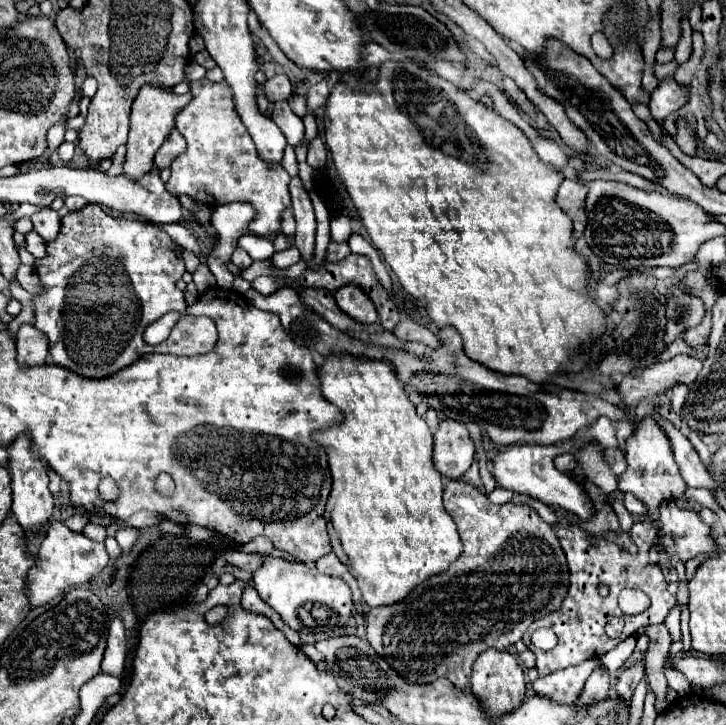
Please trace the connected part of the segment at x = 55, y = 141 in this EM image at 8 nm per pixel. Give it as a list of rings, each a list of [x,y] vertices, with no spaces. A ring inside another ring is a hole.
[[[64,122],[56,124],[56,128],[50,128],[50,132],[48,132],[48,144],[50,144],[50,150],[56,150],[62,142],[64,142]]]

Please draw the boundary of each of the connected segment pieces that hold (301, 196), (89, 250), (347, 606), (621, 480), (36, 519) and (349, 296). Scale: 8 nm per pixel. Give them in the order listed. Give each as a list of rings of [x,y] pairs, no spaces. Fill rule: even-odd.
[[[294,176],[290,180],[290,196],[292,196],[292,208],[296,218],[296,236],[294,246],[300,250],[302,258],[310,262],[314,254],[314,234],[316,234],[316,220],[314,220],[314,208],[310,202],[308,192],[302,186],[300,176]]]
[[[86,204],[84,208],[70,212],[62,218],[56,240],[46,244],[46,256],[36,258],[34,270],[40,278],[42,290],[32,294],[34,302],[34,326],[46,332],[50,340],[50,354],[58,366],[70,368],[88,378],[102,378],[114,374],[134,360],[150,352],[172,354],[204,354],[216,344],[216,326],[210,318],[194,318],[186,314],[184,292],[176,290],[176,282],[186,272],[180,246],[152,222],[118,222],[110,214],[102,212],[98,204]],[[178,310],[184,318],[178,320],[168,340],[158,346],[148,346],[142,340],[144,328],[158,320],[162,314]]]
[[[264,556],[262,566],[252,574],[254,588],[260,598],[280,614],[280,618],[300,634],[328,632],[330,628],[344,626],[352,616],[352,594],[344,580],[314,572],[302,562]]]
[[[646,414],[636,424],[634,434],[626,440],[626,460],[628,460],[628,470],[622,476],[618,476],[618,490],[632,492],[648,506],[648,516],[652,520],[658,520],[658,504],[662,500],[678,498],[686,490],[686,482],[680,476],[670,440],[654,420],[654,414]],[[640,472],[644,472],[644,476],[640,476]]]
[[[18,436],[18,442],[8,448],[8,456],[12,474],[12,512],[26,532],[42,532],[54,512],[54,498],[48,490],[48,470],[26,436]]]
[[[344,284],[334,292],[334,298],[340,310],[346,312],[350,318],[364,322],[364,324],[372,324],[378,320],[374,302],[366,296],[366,292],[360,286]]]

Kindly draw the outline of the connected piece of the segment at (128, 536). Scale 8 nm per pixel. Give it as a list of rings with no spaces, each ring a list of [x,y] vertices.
[[[132,528],[120,530],[120,532],[118,532],[118,544],[120,544],[120,548],[122,548],[124,552],[128,552],[128,550],[132,548],[132,544],[136,542],[136,536],[138,536],[138,532],[132,530]]]

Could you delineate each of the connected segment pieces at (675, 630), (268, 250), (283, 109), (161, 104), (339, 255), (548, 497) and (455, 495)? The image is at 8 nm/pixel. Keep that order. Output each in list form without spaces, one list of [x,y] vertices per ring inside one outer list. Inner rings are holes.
[[[676,606],[676,608],[672,608],[672,610],[668,612],[668,616],[666,616],[664,624],[668,626],[668,630],[670,630],[670,634],[672,634],[672,638],[674,638],[674,640],[682,638],[682,632],[680,632],[680,608],[678,608],[678,606]]]
[[[244,234],[238,238],[238,246],[248,252],[252,260],[268,260],[274,254],[274,246],[270,240],[256,236],[256,234]]]
[[[286,100],[282,102],[276,102],[274,104],[274,112],[272,112],[272,120],[278,124],[278,128],[284,132],[288,144],[296,146],[304,140],[304,124],[302,124],[302,118],[298,118]]]
[[[144,84],[132,104],[132,114],[130,114],[130,136],[128,136],[128,152],[126,152],[126,162],[124,162],[124,174],[126,176],[144,176],[146,172],[152,170],[154,166],[154,154],[162,146],[162,142],[168,138],[170,130],[176,126],[176,116],[178,112],[192,100],[189,92],[186,96],[174,94],[172,88],[160,88],[158,84]]]
[[[330,242],[330,246],[328,246],[328,254],[326,254],[326,260],[342,260],[342,258],[346,258],[348,254],[350,254],[348,244],[334,244],[334,242]]]
[[[522,444],[522,446],[512,446],[506,452],[498,452],[488,468],[490,474],[496,478],[500,488],[512,490],[514,494],[528,494],[536,500],[540,500],[542,504],[548,506],[562,506],[570,512],[574,512],[576,516],[580,516],[582,520],[592,516],[592,502],[586,496],[586,492],[578,486],[578,482],[574,482],[570,476],[562,476],[560,470],[556,470],[554,466],[554,456],[560,454],[558,446],[532,446],[532,444]]]
[[[450,480],[444,488],[444,508],[458,526],[464,544],[462,554],[448,570],[430,576],[398,604],[372,608],[366,616],[366,638],[388,664],[410,682],[434,682],[446,676],[454,686],[468,688],[472,662],[488,648],[506,650],[522,640],[528,626],[556,612],[568,592],[568,564],[552,528],[530,508],[514,504],[492,504],[476,486]]]

